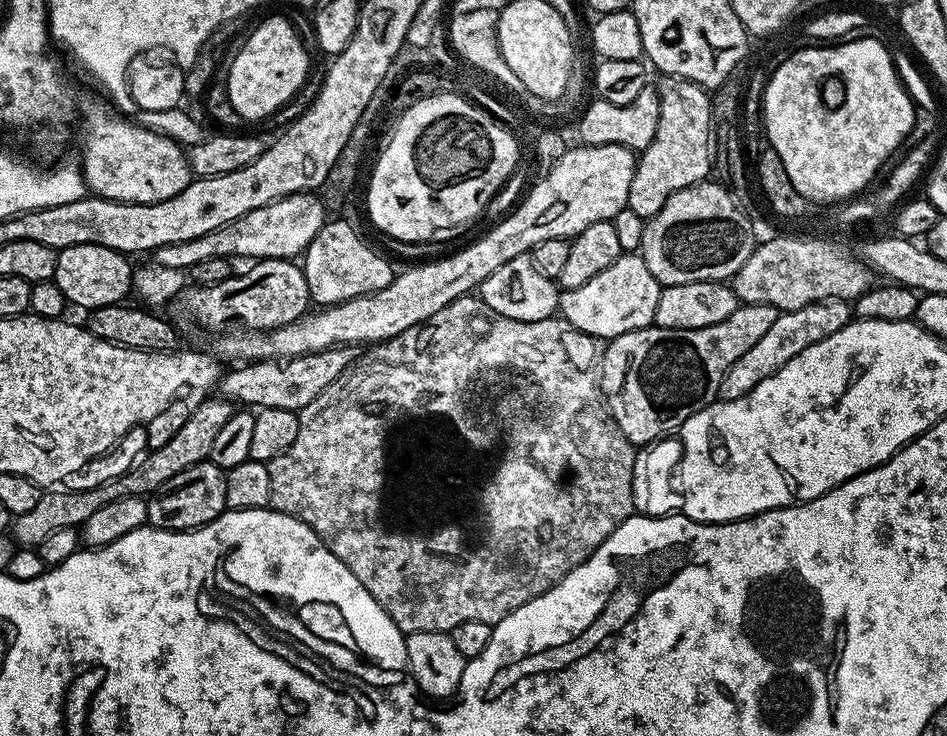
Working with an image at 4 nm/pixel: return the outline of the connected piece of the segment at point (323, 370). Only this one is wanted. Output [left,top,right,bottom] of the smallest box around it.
[218,346,357,414]

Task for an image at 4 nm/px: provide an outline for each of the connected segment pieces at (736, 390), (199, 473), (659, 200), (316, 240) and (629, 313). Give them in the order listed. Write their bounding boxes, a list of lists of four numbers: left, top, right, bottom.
[[719,300,853,399],[147,462,226,532],[627,76,714,217],[302,219,394,306],[559,254,662,341]]

